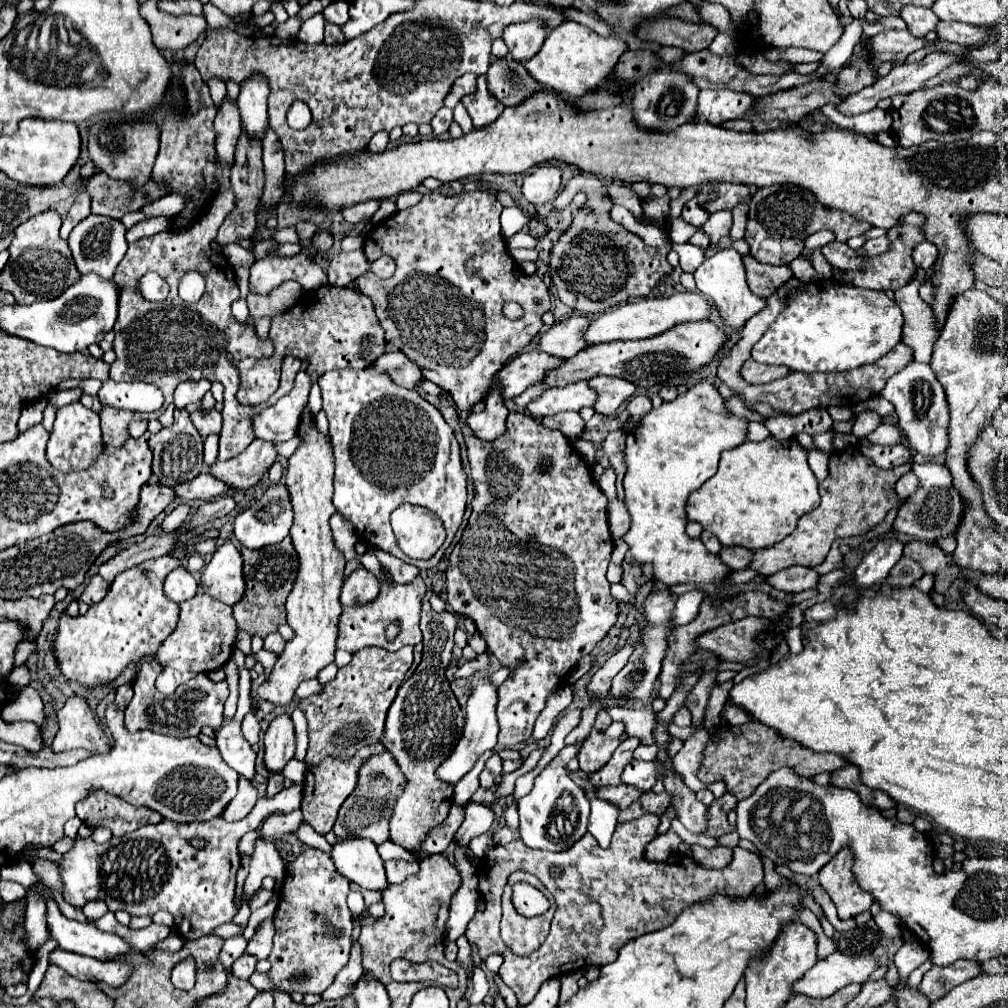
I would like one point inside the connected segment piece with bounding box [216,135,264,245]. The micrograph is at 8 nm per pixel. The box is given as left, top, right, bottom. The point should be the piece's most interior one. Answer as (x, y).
(247, 177)

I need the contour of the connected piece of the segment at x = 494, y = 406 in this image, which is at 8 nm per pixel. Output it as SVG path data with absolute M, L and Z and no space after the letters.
M492 391L484 403L486 403L484 413L470 415L468 427L482 441L496 441L496 437L504 435L506 431L506 417L510 411L502 401L500 391Z

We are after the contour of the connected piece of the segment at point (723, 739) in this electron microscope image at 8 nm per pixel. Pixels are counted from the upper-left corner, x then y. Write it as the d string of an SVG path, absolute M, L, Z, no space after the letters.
M748 721L744 725L738 725L738 727L730 725L728 729L724 729L716 743L714 743L714 737L710 735L710 741L704 747L704 759L702 759L696 775L704 785L710 785L714 781L724 781L726 791L736 795L738 801L742 801L742 799L750 797L756 791L756 787L772 771L776 771L780 767L790 767L796 775L810 779L818 773L836 771L844 765L848 765L848 763L840 755L808 751L808 749L804 749L802 745L798 745L790 739L778 737L776 731L770 731L768 727L760 725L758 721Z

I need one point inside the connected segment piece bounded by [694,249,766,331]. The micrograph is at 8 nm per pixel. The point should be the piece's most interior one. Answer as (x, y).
(722, 278)

